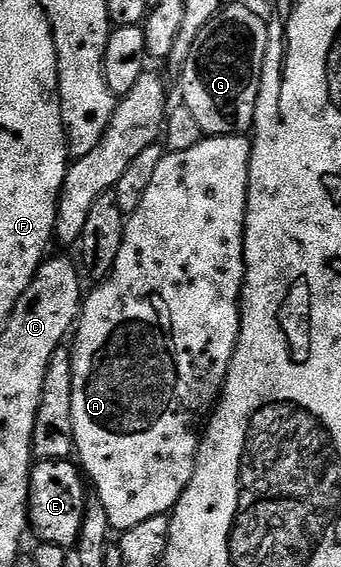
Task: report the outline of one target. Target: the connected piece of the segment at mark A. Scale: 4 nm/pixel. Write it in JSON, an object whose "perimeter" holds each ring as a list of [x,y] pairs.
{"perimeter":[[[236,135],[233,137],[212,137],[204,136],[202,141],[197,143],[197,147],[189,147],[189,151],[170,151],[164,152],[161,164],[157,166],[157,172],[153,175],[153,183],[149,191],[145,191],[145,199],[141,199],[141,207],[126,218],[123,226],[123,242],[121,251],[117,255],[117,263],[106,279],[100,280],[95,290],[86,294],[85,300],[81,306],[79,320],[77,322],[77,332],[74,334],[75,345],[71,349],[71,362],[73,363],[73,435],[75,436],[75,453],[77,454],[78,464],[85,474],[86,480],[95,484],[93,489],[94,496],[105,503],[105,512],[109,514],[109,523],[112,530],[122,531],[129,527],[137,527],[137,523],[145,523],[145,519],[153,519],[170,514],[171,510],[181,499],[185,487],[195,470],[195,457],[199,453],[199,442],[201,434],[205,429],[205,422],[210,418],[213,410],[216,408],[220,393],[223,392],[223,384],[229,371],[229,363],[233,359],[233,351],[239,342],[239,303],[243,296],[243,224],[247,214],[247,184],[249,183],[249,159],[251,158],[251,143],[246,136]]]}

